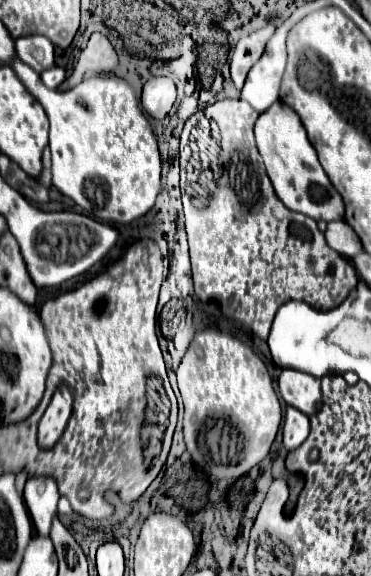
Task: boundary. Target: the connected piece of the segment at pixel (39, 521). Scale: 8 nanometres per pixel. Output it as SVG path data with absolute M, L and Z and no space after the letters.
M32 477L24 487L24 501L38 535L50 535L52 519L58 515L58 485L52 477Z

